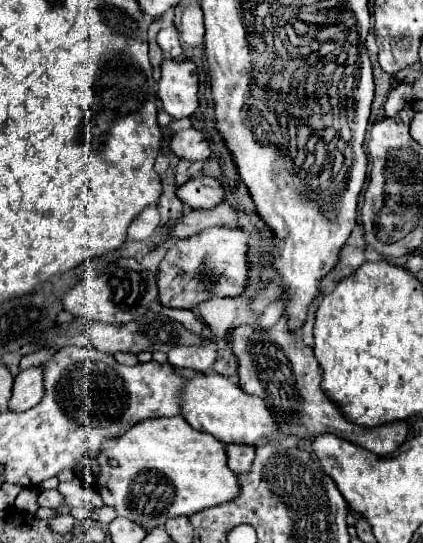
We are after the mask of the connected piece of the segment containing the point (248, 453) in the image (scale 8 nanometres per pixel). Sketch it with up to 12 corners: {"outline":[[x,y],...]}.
{"outline":[[228,445],[228,465],[236,475],[250,471],[254,449]]}

